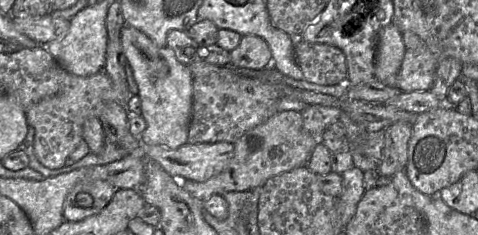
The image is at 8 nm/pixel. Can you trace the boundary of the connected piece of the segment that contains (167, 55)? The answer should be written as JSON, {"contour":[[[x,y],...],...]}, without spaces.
{"contour":[[[127,24],[121,29],[120,39],[138,86],[142,117],[146,121],[141,143],[171,149],[187,143],[193,107],[193,76],[188,65],[180,63],[170,47],[158,47],[146,34]]]}

